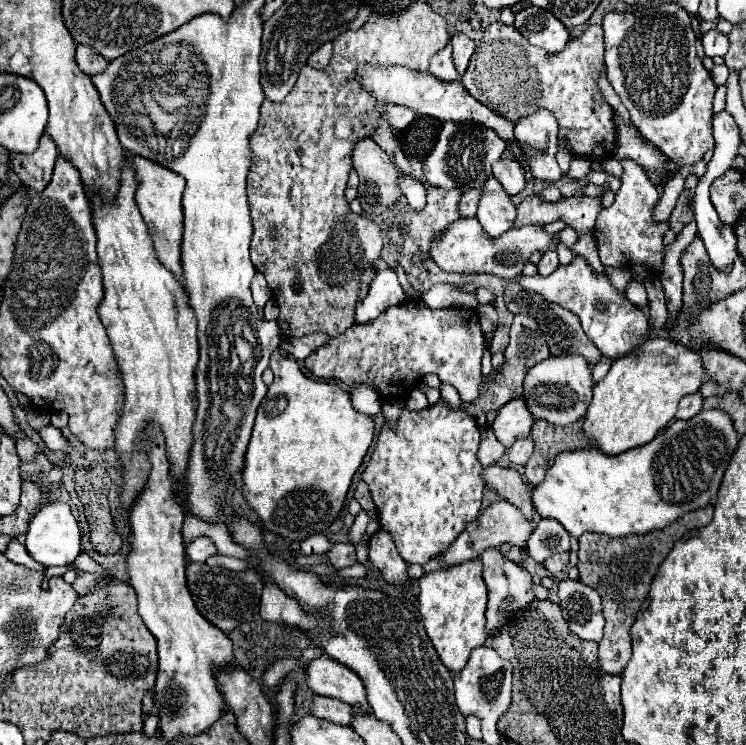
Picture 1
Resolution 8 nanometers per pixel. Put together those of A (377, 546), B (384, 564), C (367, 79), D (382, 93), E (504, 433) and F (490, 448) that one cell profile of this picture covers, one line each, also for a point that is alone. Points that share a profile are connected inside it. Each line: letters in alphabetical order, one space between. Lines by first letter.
A B
C D
E
F

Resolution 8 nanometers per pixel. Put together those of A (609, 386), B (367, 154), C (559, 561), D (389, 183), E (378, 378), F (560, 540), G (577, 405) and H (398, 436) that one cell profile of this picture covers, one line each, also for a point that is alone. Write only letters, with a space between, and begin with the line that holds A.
A
B D
C
E
F
G
H

